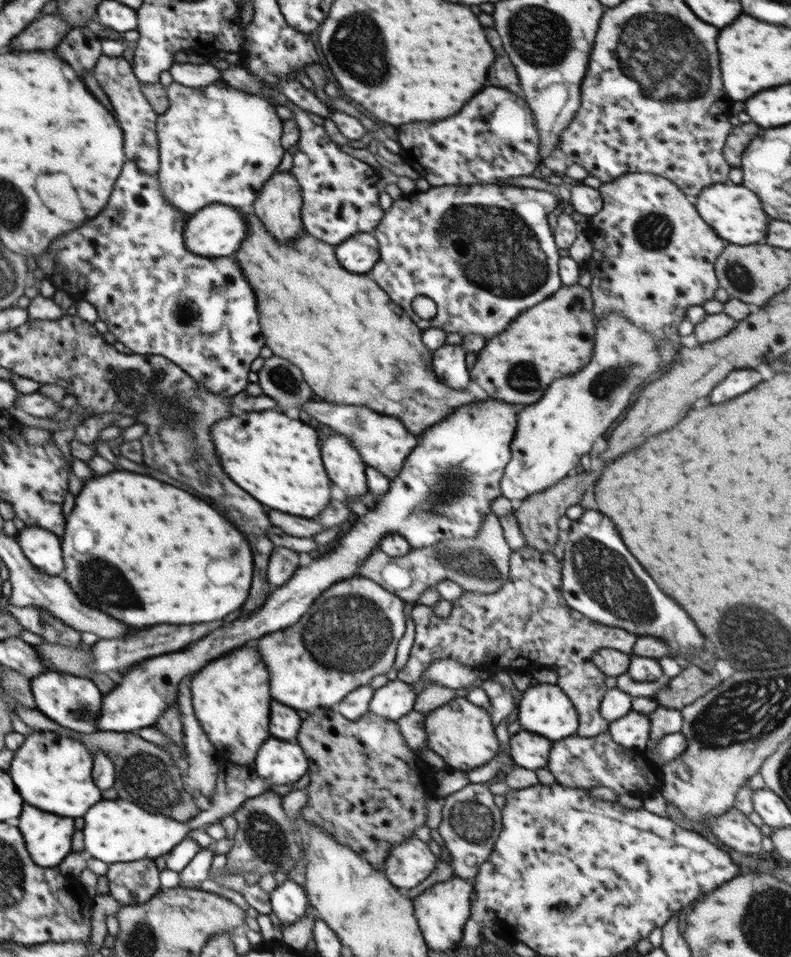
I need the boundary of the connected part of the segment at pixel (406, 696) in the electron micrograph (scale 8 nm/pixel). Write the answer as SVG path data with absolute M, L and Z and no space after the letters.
M398 679L391 680L374 691L369 711L397 722L413 710L416 697L413 685Z

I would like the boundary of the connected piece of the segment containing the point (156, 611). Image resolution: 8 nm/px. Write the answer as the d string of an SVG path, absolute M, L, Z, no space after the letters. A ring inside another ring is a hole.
M110 472L98 476L84 484L75 501L61 538L65 564L63 579L88 606L104 612L110 608L122 608L128 614L112 614L116 620L144 628L154 624L222 620L246 602L254 570L250 544L240 530L236 530L210 504L180 488L134 472ZM92 576L96 578L94 584L102 582L114 586L92 586Z

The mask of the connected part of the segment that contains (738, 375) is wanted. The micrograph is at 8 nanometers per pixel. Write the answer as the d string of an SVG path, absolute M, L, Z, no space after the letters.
M734 369L716 386L716 390L712 390L710 400L714 404L732 400L732 398L748 392L750 388L754 388L760 382L762 382L762 374L756 369Z

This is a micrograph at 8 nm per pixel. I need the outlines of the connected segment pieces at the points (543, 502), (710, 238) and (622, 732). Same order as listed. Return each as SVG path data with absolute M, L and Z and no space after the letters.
M583 472L577 474L571 473L558 483L544 492L531 494L528 498L517 504L518 526L525 538L525 544L535 548L538 552L548 552L553 550L557 542L564 538L563 532L559 529L558 519L566 515L566 510L570 505L580 502L583 492L588 489L592 490L596 482L598 482L598 474L600 472Z
M628 173L612 182L602 183L598 190L603 207L589 220L594 251L585 264L592 274L589 289L593 313L600 318L609 312L619 312L634 326L657 338L661 342L660 366L666 369L682 347L679 326L687 316L687 308L714 299L714 292L719 288L715 264L725 249L724 240L700 218L694 203L696 197L689 198L679 186L657 174Z
M630 711L609 724L607 731L614 742L629 749L644 750L649 744L651 726L649 714Z

